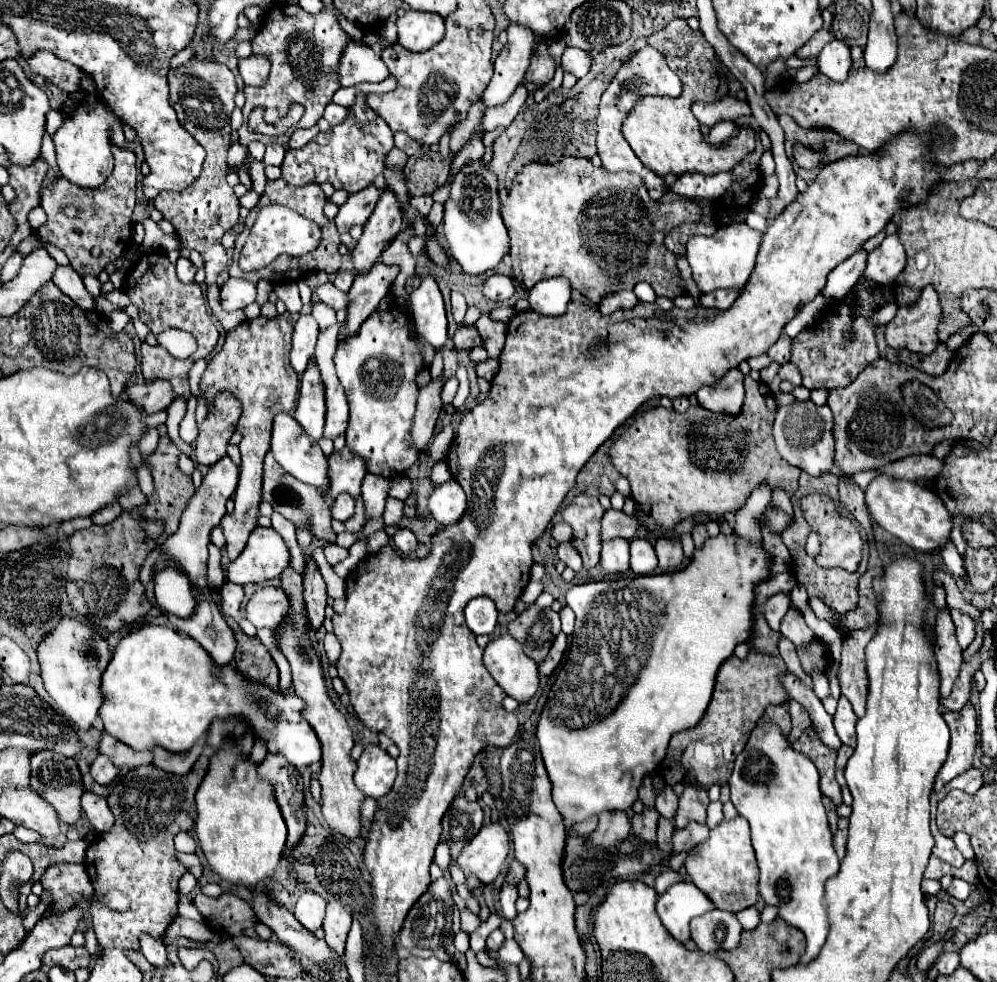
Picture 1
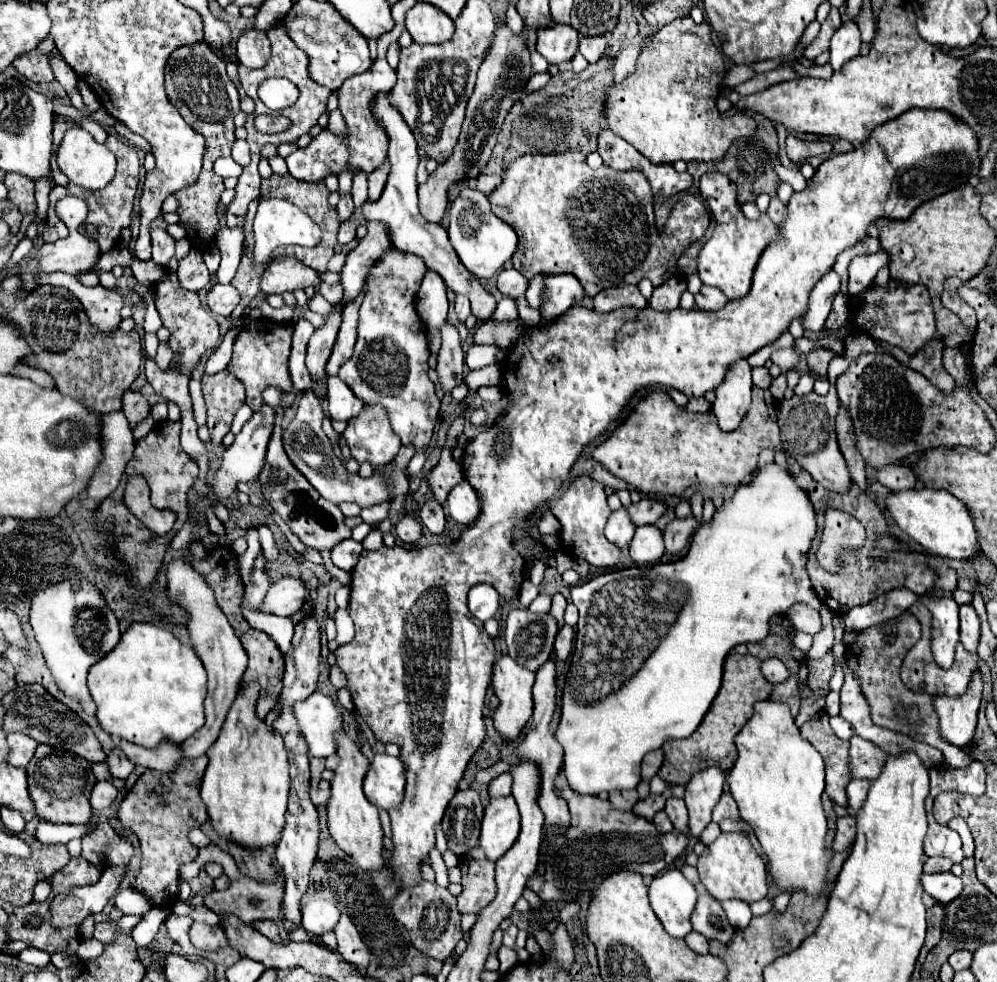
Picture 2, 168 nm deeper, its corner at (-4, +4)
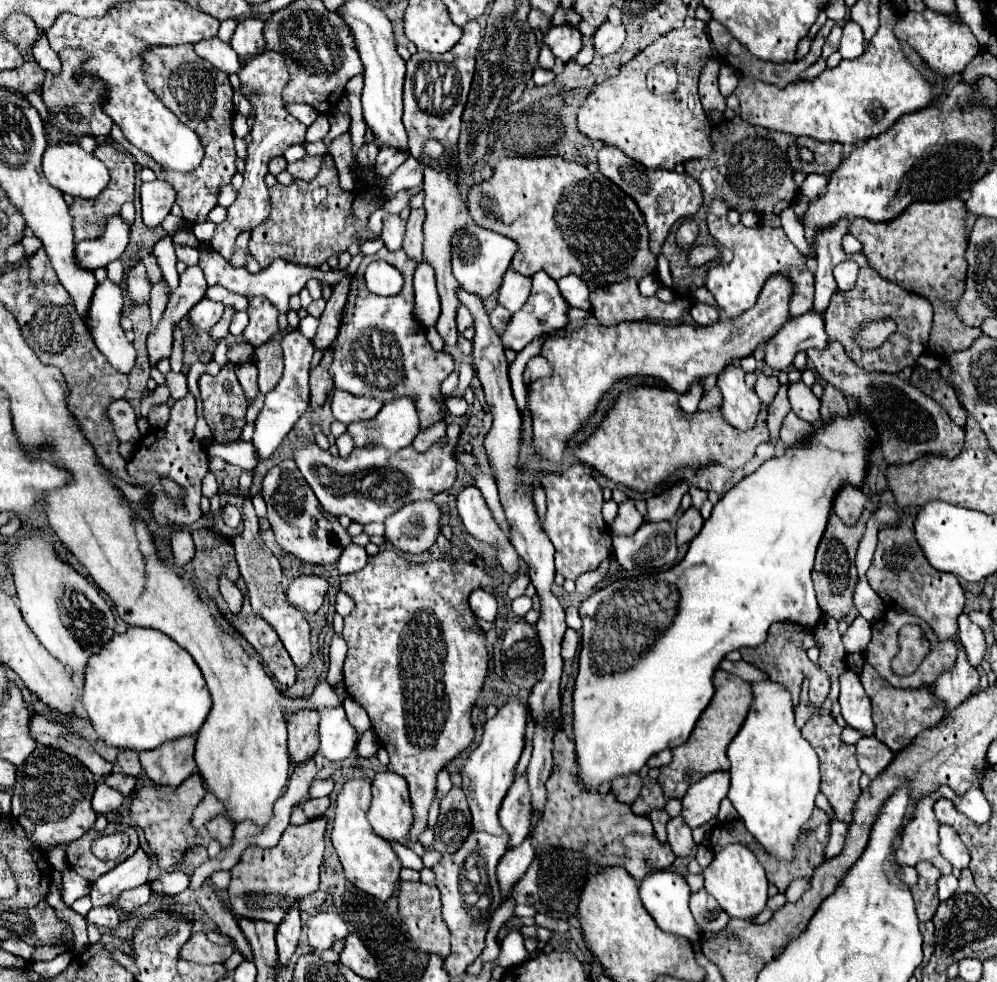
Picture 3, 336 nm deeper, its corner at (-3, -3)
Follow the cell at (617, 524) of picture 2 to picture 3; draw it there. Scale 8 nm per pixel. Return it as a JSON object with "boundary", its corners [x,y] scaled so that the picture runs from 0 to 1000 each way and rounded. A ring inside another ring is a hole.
{"boundary":[[[628,507],[624,513],[622,513],[622,519],[620,519],[620,525],[616,530],[616,534],[612,536],[614,544],[634,544],[636,540],[642,538],[642,534],[646,532],[644,523],[638,519],[638,513],[634,507]]]}

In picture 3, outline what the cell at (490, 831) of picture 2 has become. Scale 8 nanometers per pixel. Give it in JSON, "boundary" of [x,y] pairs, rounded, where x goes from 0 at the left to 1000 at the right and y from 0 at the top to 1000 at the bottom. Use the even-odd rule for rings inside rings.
{"boundary":[[[528,788],[520,790],[514,802],[510,804],[504,823],[502,823],[502,837],[512,849],[512,862],[520,862],[526,857],[526,853],[532,847],[532,835],[534,835],[534,817],[532,817],[532,804],[528,798]]]}

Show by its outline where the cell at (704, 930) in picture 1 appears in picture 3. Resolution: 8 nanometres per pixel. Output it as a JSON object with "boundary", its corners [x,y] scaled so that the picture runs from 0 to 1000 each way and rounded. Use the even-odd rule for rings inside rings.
{"boundary":[[[702,904],[700,908],[694,908],[692,927],[698,941],[710,949],[724,947],[732,937],[732,933],[720,923],[720,919],[706,904]]]}

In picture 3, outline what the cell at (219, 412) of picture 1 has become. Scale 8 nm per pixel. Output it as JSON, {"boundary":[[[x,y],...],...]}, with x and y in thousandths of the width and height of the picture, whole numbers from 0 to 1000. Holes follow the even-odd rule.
{"boundary":[[[223,375],[221,381],[211,383],[203,381],[201,387],[203,411],[205,411],[205,428],[209,430],[217,450],[237,450],[241,448],[243,436],[247,432],[247,415],[249,407],[245,397],[241,395],[235,377]],[[225,387],[233,389],[233,399],[225,399]]]}

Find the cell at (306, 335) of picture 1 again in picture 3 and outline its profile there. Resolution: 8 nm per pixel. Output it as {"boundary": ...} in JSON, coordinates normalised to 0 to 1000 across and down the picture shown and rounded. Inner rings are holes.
{"boundary":[[[293,336],[283,344],[283,356],[285,356],[285,381],[283,387],[277,391],[273,399],[267,401],[267,411],[257,428],[257,440],[255,440],[255,454],[259,456],[261,466],[269,466],[285,448],[285,444],[293,438],[293,434],[299,430],[299,426],[309,418],[309,379],[311,379],[311,367],[313,367],[313,346],[305,344],[301,336]]]}

